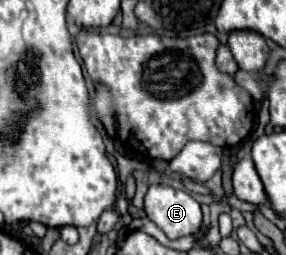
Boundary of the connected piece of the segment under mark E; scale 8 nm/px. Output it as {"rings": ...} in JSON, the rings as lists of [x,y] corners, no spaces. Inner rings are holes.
{"rings":[[[150,185],[144,197],[144,211],[148,219],[166,233],[168,239],[192,235],[202,225],[200,203],[186,191],[166,185]]]}

